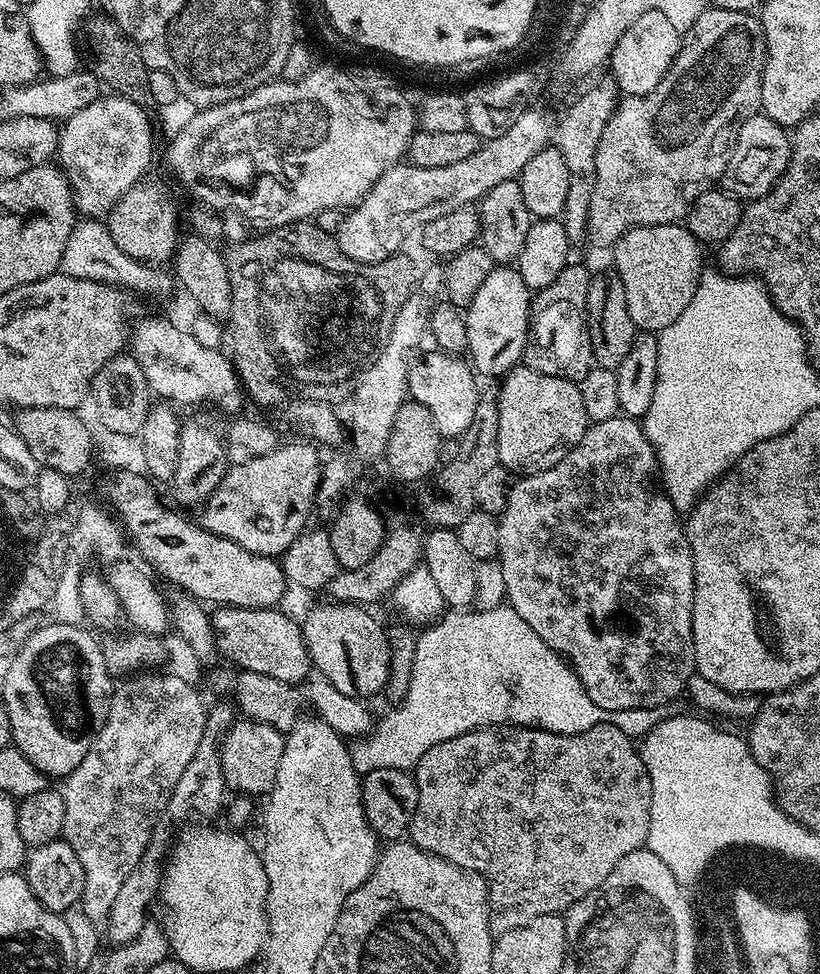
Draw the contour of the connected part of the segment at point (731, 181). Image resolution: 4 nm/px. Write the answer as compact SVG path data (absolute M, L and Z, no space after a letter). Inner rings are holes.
M763 114L746 118L746 122L742 122L736 145L732 147L732 157L728 159L728 171L722 180L723 187L744 202L762 198L788 169L791 153L792 141L781 124Z

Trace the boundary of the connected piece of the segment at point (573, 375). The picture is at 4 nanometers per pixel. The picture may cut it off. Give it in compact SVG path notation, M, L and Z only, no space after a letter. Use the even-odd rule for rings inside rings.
M569 262L550 282L532 297L532 313L528 319L528 337L524 347L523 367L579 382L594 366L592 345L588 343L586 294L590 294L593 273L584 264Z

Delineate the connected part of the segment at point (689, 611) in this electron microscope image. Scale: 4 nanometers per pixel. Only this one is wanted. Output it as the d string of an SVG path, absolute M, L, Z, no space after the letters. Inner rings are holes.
M621 414L614 418L606 418L606 422L598 422L597 424L589 423L586 434L582 434L582 442L578 442L578 446L574 446L558 462L554 462L554 466L550 466L546 470L535 472L529 476L520 476L519 478L513 479L508 490L506 506L498 517L500 522L498 526L498 563L502 570L502 582L504 583L504 595L507 604L526 621L526 626L530 626L530 630L534 630L534 634L538 634L538 638L550 650L556 652L557 655L563 657L571 665L573 671L576 672L577 678L581 680L582 686L585 687L586 694L590 696L591 701L606 711L624 711L635 710L639 707L662 706L672 699L679 697L683 693L680 691L687 686L688 679L694 676L696 666L696 659L694 658L694 634L692 633L692 615L694 614L694 558L688 545L685 525L682 523L676 507L672 505L672 500L663 491L655 492L651 488L652 479L655 481L657 476L658 465L656 463L656 451L654 450L654 446L646 438L641 421Z

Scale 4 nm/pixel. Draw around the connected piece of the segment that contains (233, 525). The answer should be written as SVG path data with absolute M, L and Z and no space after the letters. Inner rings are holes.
M281 443L270 454L250 458L250 462L234 464L225 472L222 482L208 495L202 505L204 513L198 517L200 527L215 536L225 536L238 546L250 550L255 556L283 557L284 551L298 538L300 533L309 527L308 519L314 516L314 501L320 485L322 456L315 452L313 445Z

